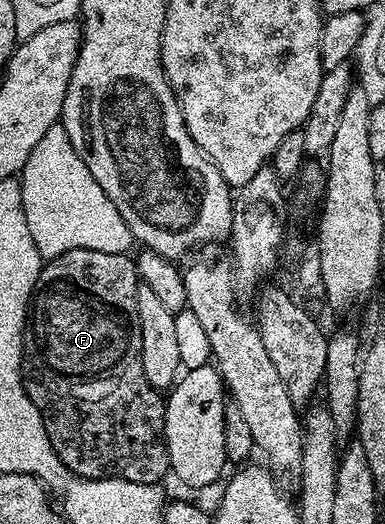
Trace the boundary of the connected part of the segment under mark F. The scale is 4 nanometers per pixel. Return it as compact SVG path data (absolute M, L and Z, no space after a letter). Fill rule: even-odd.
M84 248L69 250L68 252L61 253L60 256L48 259L46 263L44 263L43 269L39 271L39 280L35 283L35 294L31 298L29 319L26 328L23 329L23 388L29 394L33 406L37 406L37 410L45 422L45 430L49 434L49 442L53 446L57 458L61 458L63 465L65 465L75 476L80 476L86 480L128 480L129 482L137 482L138 484L158 485L160 483L159 479L165 474L168 475L171 467L169 454L167 453L167 440L163 437L165 434L165 410L167 409L165 396L160 389L154 388L145 378L145 370L143 369L143 363L141 362L141 326L139 325L139 319L137 318L137 298L135 297L140 283L141 281L137 271L136 261L132 259L128 253L118 252L117 254L105 254L101 250L85 250Z

